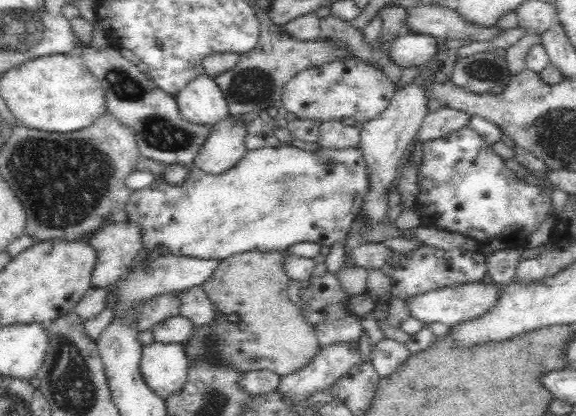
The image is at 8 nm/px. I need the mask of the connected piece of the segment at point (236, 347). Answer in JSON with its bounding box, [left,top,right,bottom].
[181,251,320,376]

